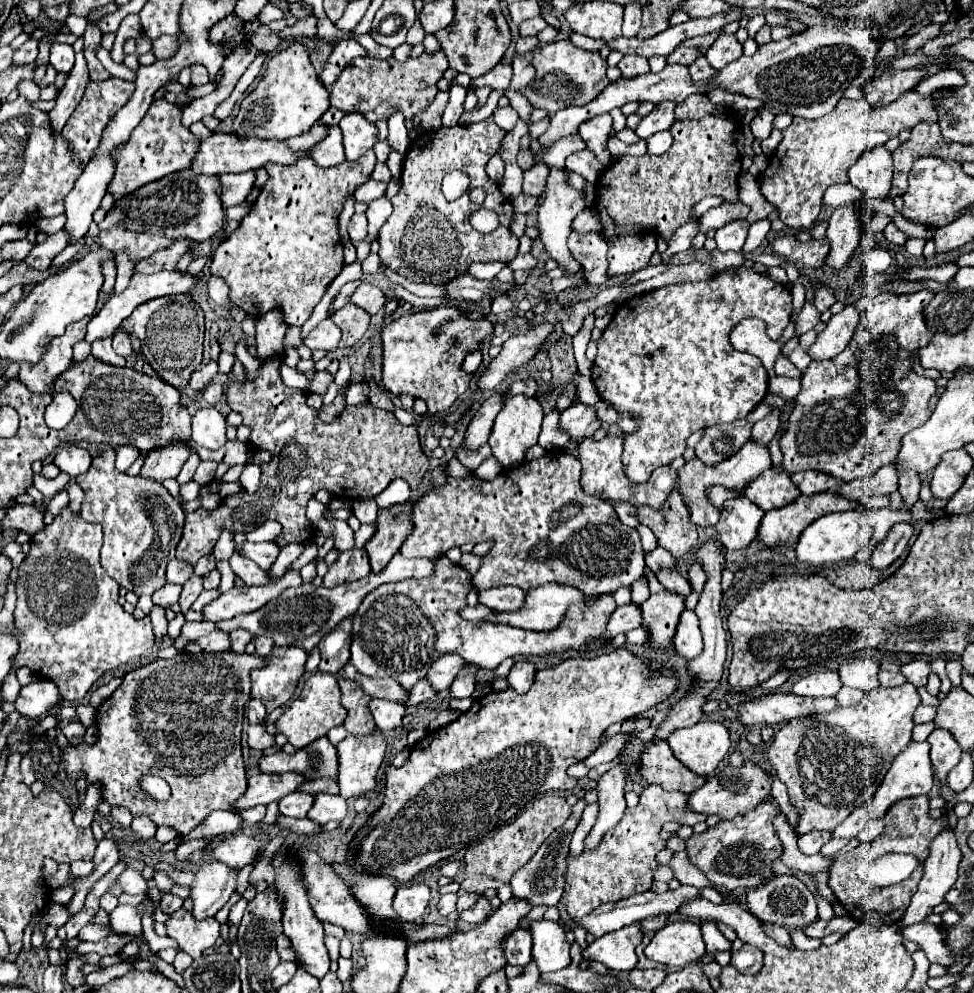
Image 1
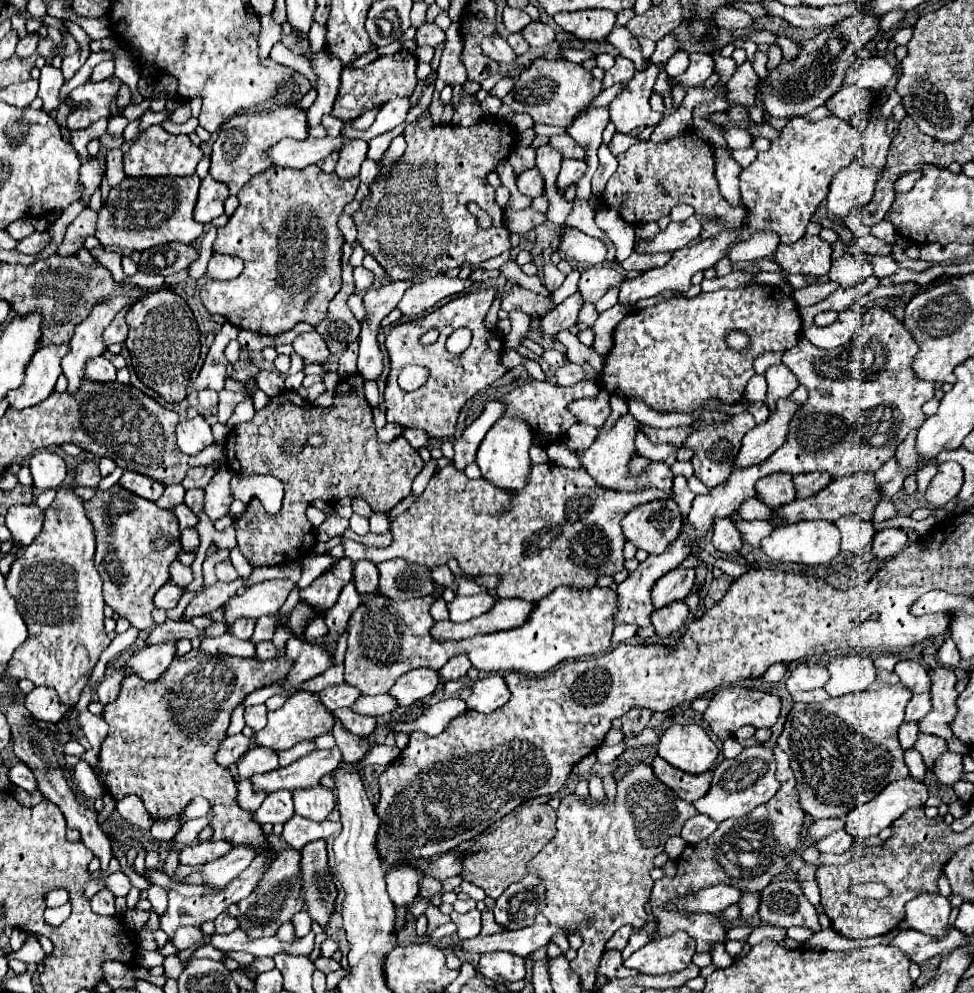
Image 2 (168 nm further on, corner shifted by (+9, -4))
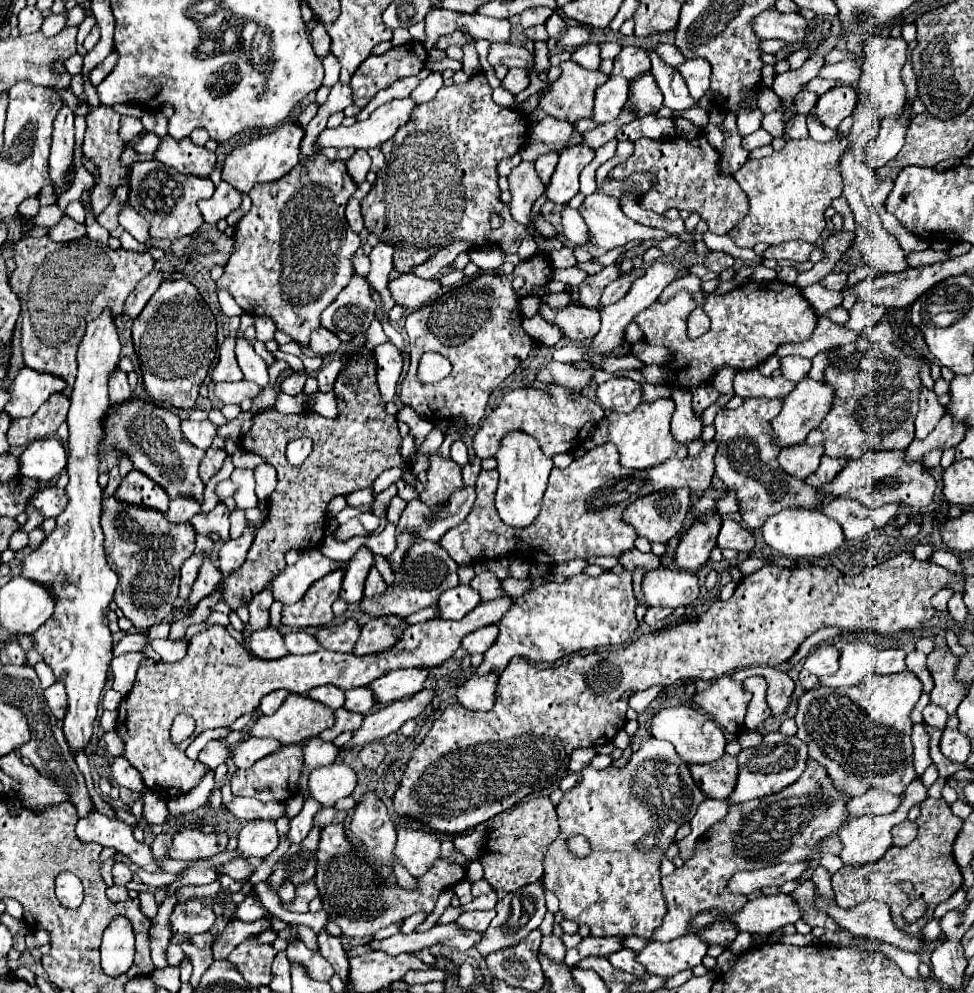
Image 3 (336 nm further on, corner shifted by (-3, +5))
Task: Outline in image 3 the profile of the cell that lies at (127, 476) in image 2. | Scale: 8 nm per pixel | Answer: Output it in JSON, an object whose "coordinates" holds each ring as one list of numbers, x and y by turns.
{"coordinates":[[131,470,119,484,115,498,119,502,129,502,133,506,145,506,151,510,165,512,169,506,169,496,161,486,157,486,149,476,139,470]]}

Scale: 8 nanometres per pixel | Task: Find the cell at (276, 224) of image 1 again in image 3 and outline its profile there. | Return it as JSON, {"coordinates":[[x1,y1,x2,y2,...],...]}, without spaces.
{"coordinates":[[321,154,301,158,301,162,277,182,253,186,249,192,253,206,235,226,235,252,225,264,223,276,217,280,217,288,227,290,245,314,271,316,277,330,289,334,297,344,307,346,309,334,319,328,321,312,353,278,351,258,361,246,361,240,345,222,345,204,355,190,357,184,347,174,345,162,331,162]]}

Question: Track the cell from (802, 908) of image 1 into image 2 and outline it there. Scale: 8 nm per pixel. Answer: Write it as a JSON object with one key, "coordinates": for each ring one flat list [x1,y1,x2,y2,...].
{"coordinates":[[771,881,765,889,761,889,761,905,759,905,759,917,763,925,773,927,809,927,813,931,819,931,817,911,803,895,797,881]]}

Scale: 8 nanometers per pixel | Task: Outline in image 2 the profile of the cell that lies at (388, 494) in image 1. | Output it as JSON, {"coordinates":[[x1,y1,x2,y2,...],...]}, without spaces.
{"coordinates":[[373,511,369,523,371,523,371,533,385,533,391,527,391,515,385,511]]}

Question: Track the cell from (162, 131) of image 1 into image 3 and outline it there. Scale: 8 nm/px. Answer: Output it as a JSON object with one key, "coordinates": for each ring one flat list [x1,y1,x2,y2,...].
{"coordinates":[[165,136,161,140,159,150,155,152,155,160,179,170,181,174,191,174,199,178,209,178,217,164,217,156,203,146,195,146,189,138,175,140]]}

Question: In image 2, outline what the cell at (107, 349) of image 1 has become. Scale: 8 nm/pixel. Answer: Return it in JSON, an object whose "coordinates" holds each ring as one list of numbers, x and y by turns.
{"coordinates":[[107,355,89,359,89,363,85,365,85,375,87,375,87,379,93,379,93,381,113,381,115,371,117,369,113,367,113,363]]}

